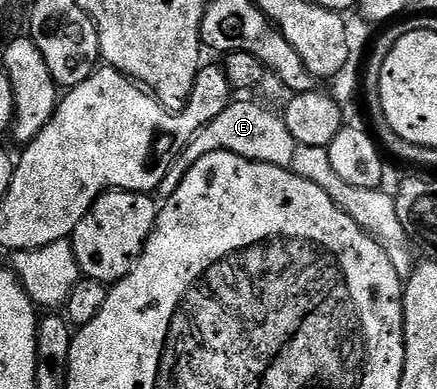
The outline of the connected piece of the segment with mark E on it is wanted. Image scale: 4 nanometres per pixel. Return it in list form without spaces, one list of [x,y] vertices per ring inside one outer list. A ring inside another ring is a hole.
[[[233,100],[224,112],[221,112],[216,119],[211,120],[189,142],[178,154],[177,160],[173,160],[172,164],[169,164],[169,170],[166,172],[165,178],[161,180],[161,184],[158,185],[155,191],[156,197],[166,200],[173,195],[180,187],[181,180],[185,178],[185,173],[189,172],[193,164],[197,160],[201,160],[202,156],[208,155],[209,152],[229,151],[243,159],[290,169],[293,162],[293,153],[295,153],[297,146],[298,143],[293,140],[292,133],[289,132],[288,126],[284,124],[278,113],[273,114],[261,105],[249,100]]]

